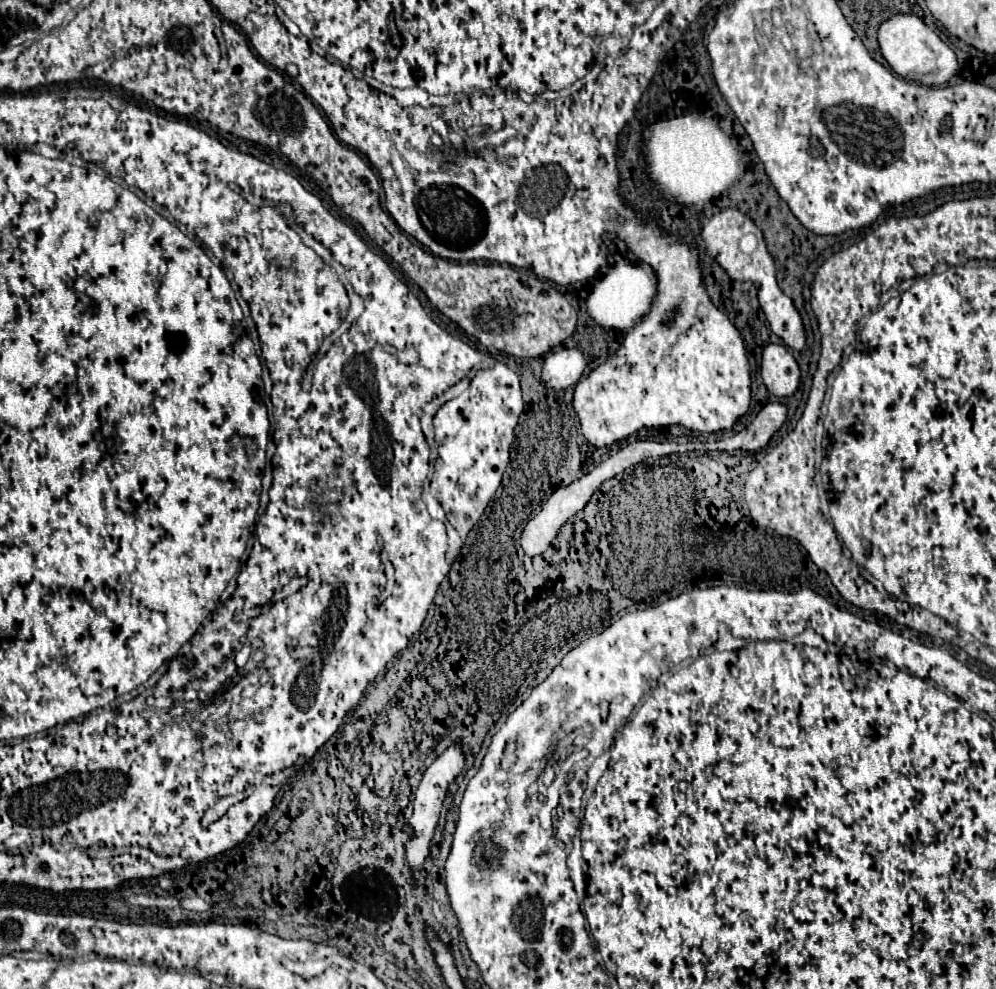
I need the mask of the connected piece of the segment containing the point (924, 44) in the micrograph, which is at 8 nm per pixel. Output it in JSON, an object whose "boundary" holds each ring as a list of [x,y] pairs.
{"boundary":[[[894,15],[878,29],[880,51],[888,65],[904,79],[918,81],[924,85],[948,83],[958,71],[956,53],[916,15]]]}

